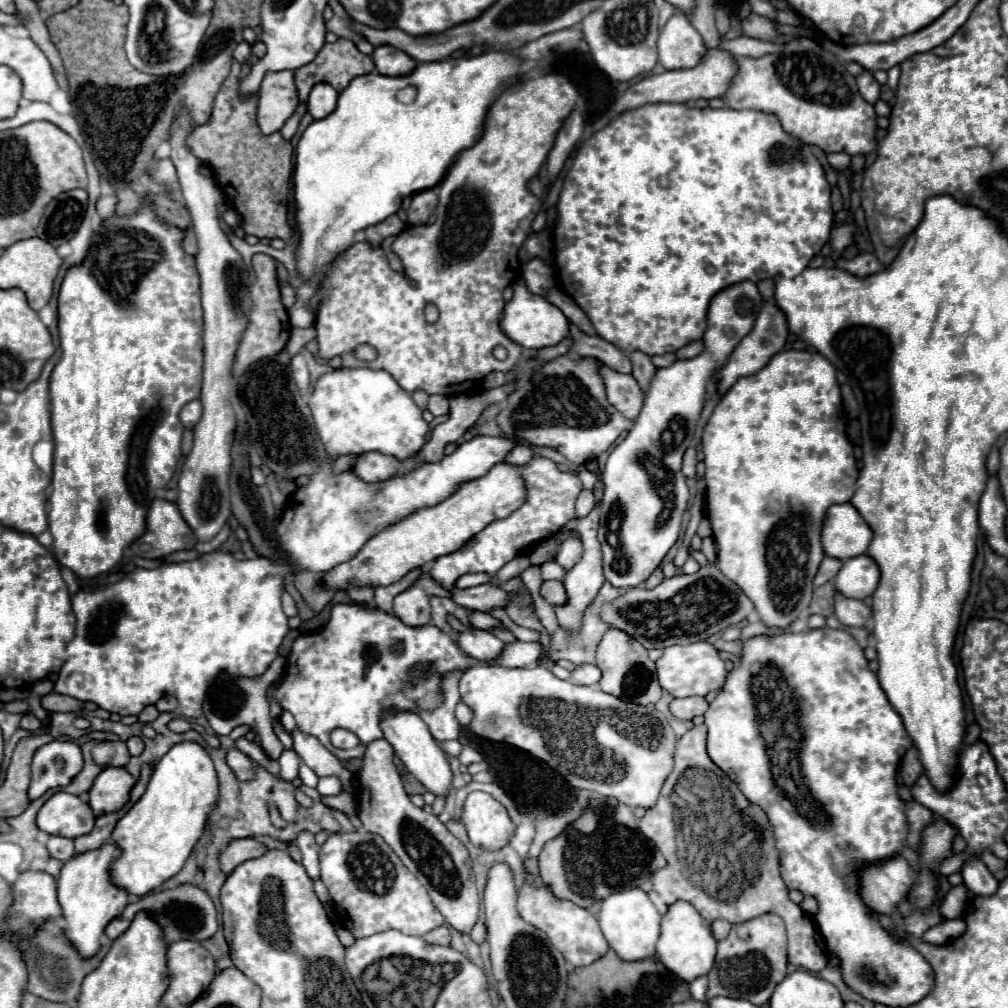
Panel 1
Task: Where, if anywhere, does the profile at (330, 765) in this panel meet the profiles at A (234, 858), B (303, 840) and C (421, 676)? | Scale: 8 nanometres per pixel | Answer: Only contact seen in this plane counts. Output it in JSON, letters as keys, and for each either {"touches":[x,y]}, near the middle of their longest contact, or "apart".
{"A":"apart","B":"apart","C":{"touches":[321,743]}}

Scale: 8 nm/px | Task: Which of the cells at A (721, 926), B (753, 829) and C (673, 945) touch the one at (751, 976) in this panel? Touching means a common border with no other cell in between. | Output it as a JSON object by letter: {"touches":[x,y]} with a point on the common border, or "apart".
{"A":{"touches":[726,935]},"B":{"touches":[782,922]},"C":{"touches":[714,959]}}

